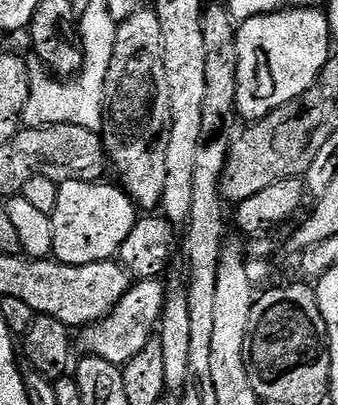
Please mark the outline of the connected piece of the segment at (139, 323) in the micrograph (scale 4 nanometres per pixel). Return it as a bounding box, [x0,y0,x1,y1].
[79,278,166,368]

